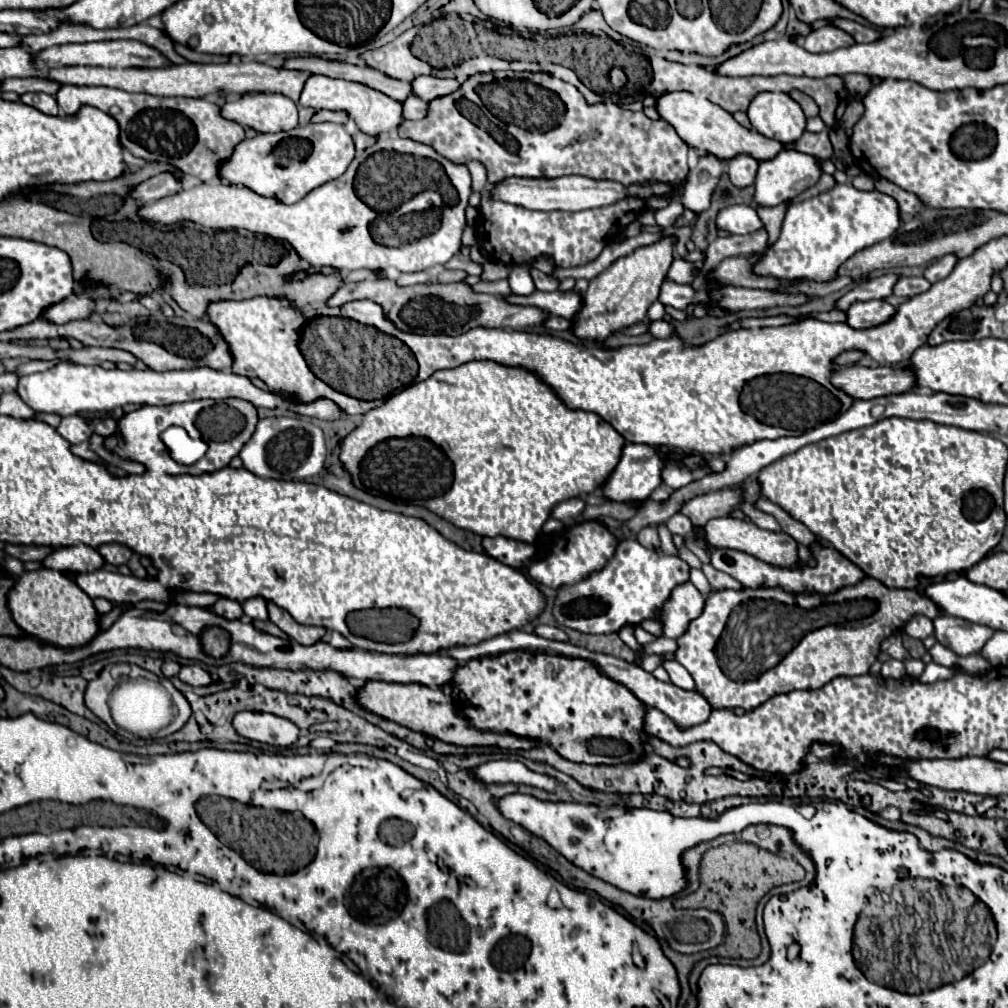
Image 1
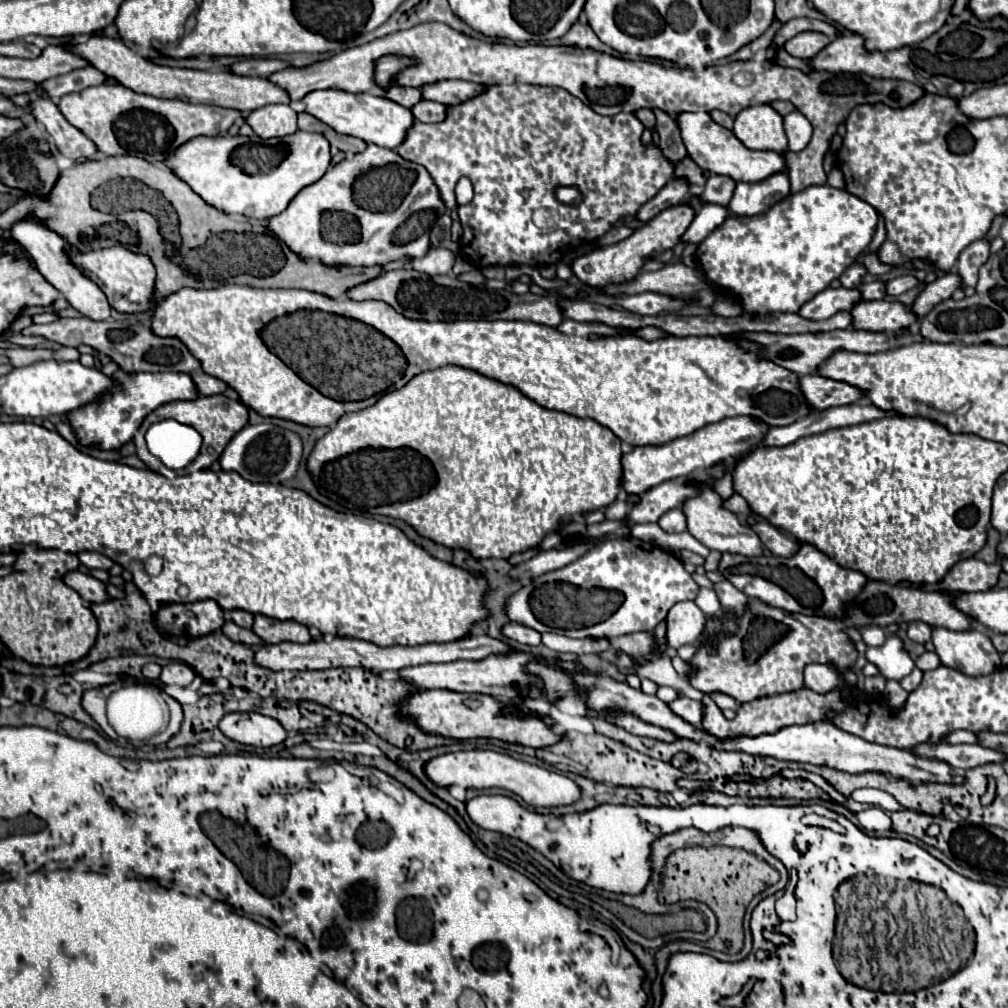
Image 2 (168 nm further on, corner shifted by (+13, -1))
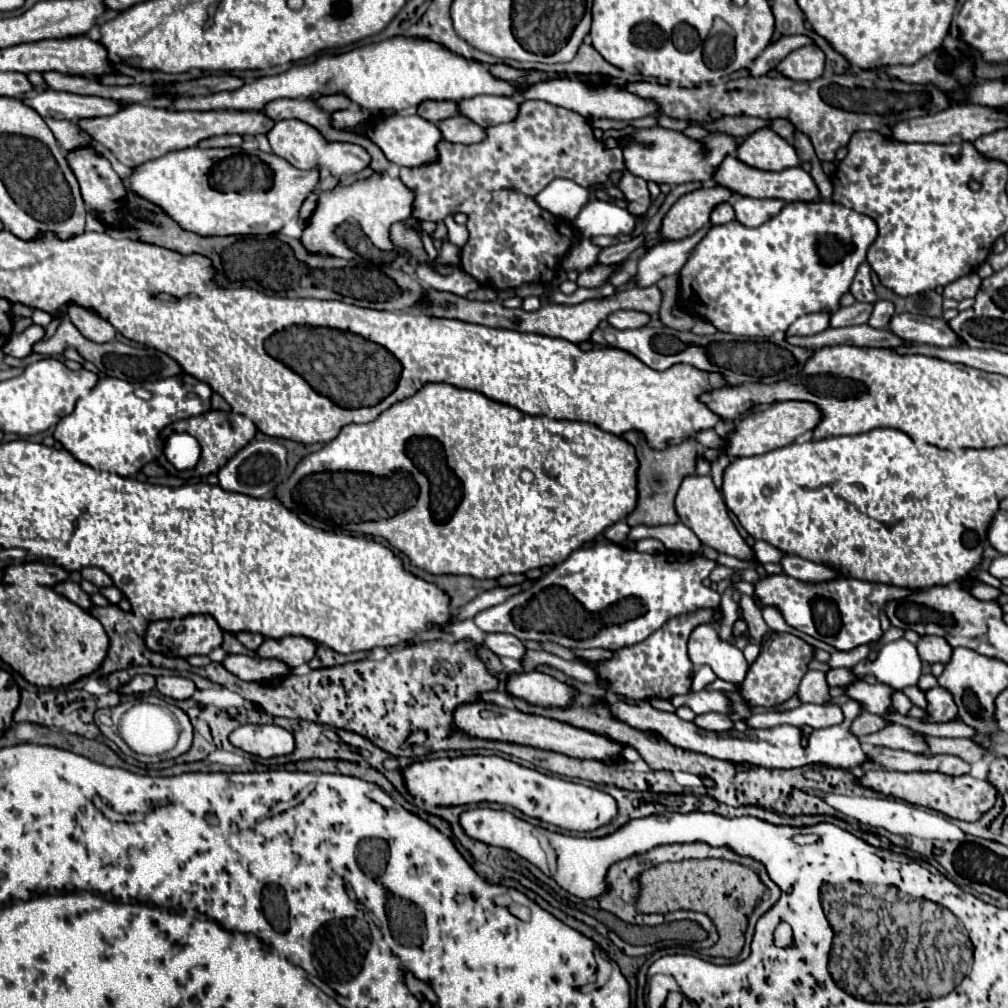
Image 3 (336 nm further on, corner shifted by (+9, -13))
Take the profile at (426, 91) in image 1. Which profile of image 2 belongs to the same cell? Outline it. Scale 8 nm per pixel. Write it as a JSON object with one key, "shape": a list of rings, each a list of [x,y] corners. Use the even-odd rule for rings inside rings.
{"shape":[[[439,81],[421,87],[423,99],[431,99],[443,105],[455,105],[455,103],[465,103],[467,99],[473,99],[475,95],[481,95],[487,91],[487,87],[471,81]]]}

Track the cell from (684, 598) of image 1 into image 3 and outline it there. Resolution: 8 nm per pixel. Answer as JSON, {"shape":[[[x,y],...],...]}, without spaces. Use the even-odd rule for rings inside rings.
{"shape":[[[709,623],[697,625],[691,631],[687,653],[695,667],[709,665],[719,679],[729,683],[741,683],[749,667],[743,653],[735,645],[721,641],[715,627]]]}

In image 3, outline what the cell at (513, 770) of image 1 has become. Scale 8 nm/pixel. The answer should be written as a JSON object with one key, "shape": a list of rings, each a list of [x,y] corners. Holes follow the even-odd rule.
{"shape":[[[455,757],[455,759],[431,759],[413,763],[403,769],[407,791],[425,803],[435,803],[443,807],[469,805],[481,801],[493,801],[501,805],[511,805],[517,811],[553,823],[569,831],[593,831],[609,823],[617,815],[617,803],[611,795],[599,789],[585,787],[581,783],[571,783],[559,777],[543,775],[539,771],[521,767],[503,757]]]}

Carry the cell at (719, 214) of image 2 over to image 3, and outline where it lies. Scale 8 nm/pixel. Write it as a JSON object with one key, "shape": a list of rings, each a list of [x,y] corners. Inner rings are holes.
{"shape":[[[711,225],[699,229],[695,235],[681,239],[681,241],[667,241],[659,243],[653,249],[649,249],[641,259],[639,259],[639,271],[637,271],[637,285],[647,287],[655,285],[661,277],[679,273],[687,259],[691,257],[693,249],[697,243],[707,235]]]}

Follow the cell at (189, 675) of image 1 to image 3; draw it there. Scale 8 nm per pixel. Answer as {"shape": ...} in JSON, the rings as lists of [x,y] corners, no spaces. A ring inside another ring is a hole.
{"shape":[[[157,677],[157,689],[161,695],[171,699],[189,699],[195,693],[195,683],[185,677]]]}

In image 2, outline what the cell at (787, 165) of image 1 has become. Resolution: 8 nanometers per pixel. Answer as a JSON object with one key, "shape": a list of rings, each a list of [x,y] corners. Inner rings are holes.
{"shape":[[[775,173],[759,183],[737,183],[727,209],[735,215],[759,215],[789,195],[789,177]]]}

